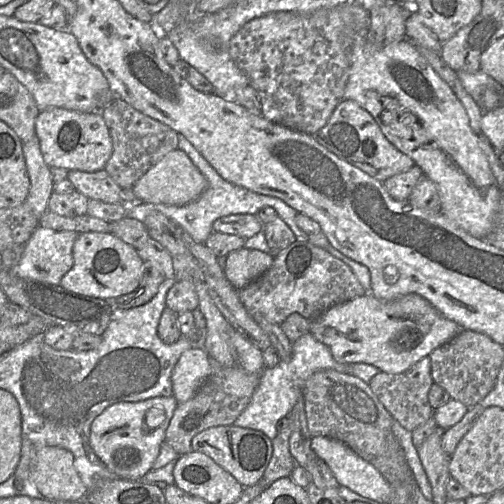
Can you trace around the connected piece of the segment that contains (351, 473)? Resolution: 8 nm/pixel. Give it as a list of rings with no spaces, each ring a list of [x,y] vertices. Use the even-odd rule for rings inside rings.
[[[312,437],[311,449],[331,469],[340,486],[380,503],[389,503],[391,486],[369,462],[345,443],[329,437]]]

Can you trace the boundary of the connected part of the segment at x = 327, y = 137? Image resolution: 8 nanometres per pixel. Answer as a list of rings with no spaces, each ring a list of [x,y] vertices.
[[[342,99],[337,104],[326,125],[316,133],[315,137],[340,159],[351,163],[380,182],[415,165],[409,156],[387,140],[371,114],[350,99]]]

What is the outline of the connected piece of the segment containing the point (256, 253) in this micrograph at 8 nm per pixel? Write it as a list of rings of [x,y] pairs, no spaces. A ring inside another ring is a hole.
[[[243,247],[230,252],[222,260],[224,275],[237,290],[259,278],[272,264],[271,253]]]

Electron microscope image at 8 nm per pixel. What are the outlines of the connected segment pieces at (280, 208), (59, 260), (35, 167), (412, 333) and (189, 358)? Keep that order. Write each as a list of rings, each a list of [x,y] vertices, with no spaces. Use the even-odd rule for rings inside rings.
[[[178,133],[178,149],[184,151],[194,165],[201,171],[207,180],[205,191],[194,201],[186,205],[165,205],[165,204],[150,204],[143,202],[135,202],[127,207],[127,216],[135,218],[144,223],[145,218],[152,212],[160,212],[170,220],[174,221],[184,231],[186,231],[196,242],[204,244],[209,235],[213,232],[213,223],[216,219],[231,215],[231,214],[257,214],[264,207],[272,207],[277,215],[290,227],[296,239],[308,241],[309,236],[306,232],[298,227],[295,217],[298,211],[290,207],[283,200],[253,192],[244,187],[233,184],[224,179],[209,162],[195,149],[189,140]],[[188,214],[194,217],[188,220]]]
[[[38,226],[25,244],[24,252],[20,262],[13,266],[10,271],[17,272],[17,275],[24,279],[30,279],[50,285],[60,285],[63,276],[73,267],[73,245],[79,233],[74,231],[55,231],[50,228]]]
[[[34,136],[23,143],[23,154],[30,179],[30,189],[26,202],[37,218],[48,211],[48,201],[53,193],[54,182],[50,167],[45,163],[39,140]]]
[[[372,294],[334,305],[310,322],[309,333],[325,344],[339,363],[366,363],[380,371],[396,374],[454,338],[462,329],[438,312],[418,294],[383,301]]]
[[[193,346],[181,354],[171,376],[172,396],[178,404],[192,398],[211,370],[209,356],[203,348]]]

